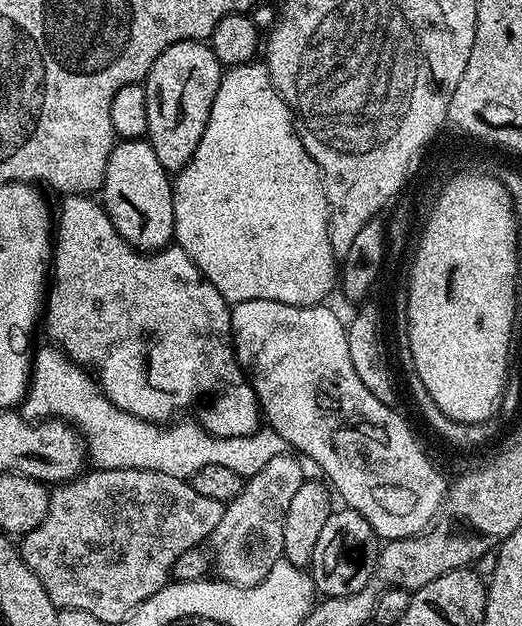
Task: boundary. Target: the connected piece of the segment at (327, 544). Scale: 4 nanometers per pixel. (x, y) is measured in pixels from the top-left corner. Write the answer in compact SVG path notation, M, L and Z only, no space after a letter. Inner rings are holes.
M333 510L318 537L318 545L314 545L314 557L310 564L312 585L324 597L346 597L358 593L371 581L376 568L376 530L357 511L343 510Z

